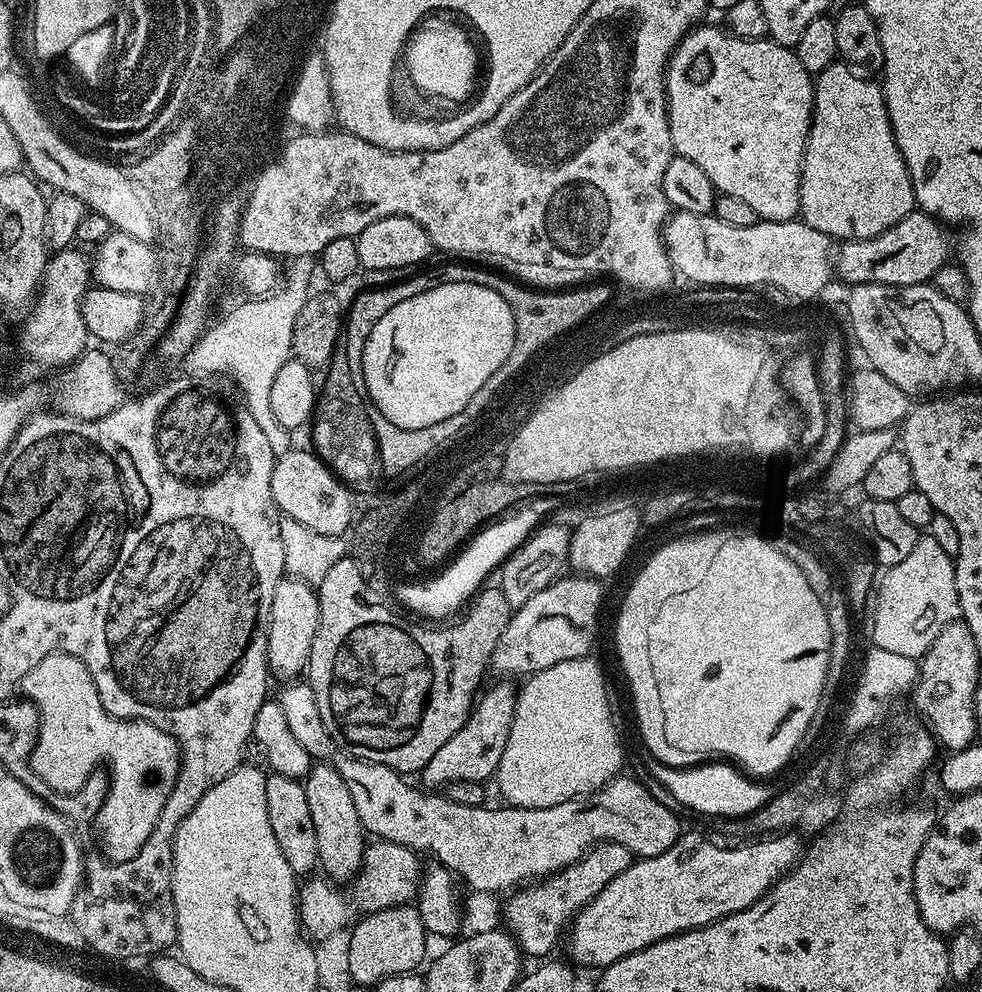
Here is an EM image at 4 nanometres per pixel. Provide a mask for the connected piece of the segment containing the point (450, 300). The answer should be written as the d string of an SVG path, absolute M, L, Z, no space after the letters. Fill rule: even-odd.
M445 279L414 298L406 298L406 302L398 302L398 306L374 322L374 330L370 330L362 354L362 388L371 407L394 422L394 426L422 430L420 424L432 424L432 420L452 416L452 412L484 384L488 372L494 371L496 364L508 356L508 348L512 348L510 302L506 302L498 290L490 290L487 286Z

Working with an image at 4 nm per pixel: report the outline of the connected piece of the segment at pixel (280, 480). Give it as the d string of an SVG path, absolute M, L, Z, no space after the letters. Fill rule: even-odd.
M291 450L272 465L272 497L283 515L317 531L318 534L343 537L352 524L352 496L339 476L315 451Z

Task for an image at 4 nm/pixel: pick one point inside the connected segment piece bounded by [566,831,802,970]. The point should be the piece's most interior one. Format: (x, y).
(696, 882)

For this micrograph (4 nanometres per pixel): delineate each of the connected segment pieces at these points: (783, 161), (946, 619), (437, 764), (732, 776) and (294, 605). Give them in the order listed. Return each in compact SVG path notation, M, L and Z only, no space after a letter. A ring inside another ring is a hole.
M697 26L687 32L668 59L668 66L664 74L664 88L668 91L668 129L672 139L672 150L675 155L690 158L710 178L712 187L717 193L739 198L741 202L754 209L754 214L760 220L772 220L782 223L795 220L800 216L800 175L804 161L804 147L808 141L808 127L812 124L812 103L814 102L814 76L798 62L795 51L781 44L775 44L770 38L763 40L743 40L741 36L729 34L723 27L704 28Z
M927 534L921 535L917 539L914 550L910 550L910 554L906 554L906 558L902 558L902 562L895 564L893 568L887 569L883 573L884 577L880 580L880 589L876 592L876 609L872 612L872 641L875 646L881 647L882 650L890 650L891 653L905 655L906 658L917 659L925 656L930 650L930 646L934 642L934 638L938 638L938 634L948 624L953 623L960 616L960 603L958 602L958 590L956 589L956 566L953 557L946 554L946 550L942 550L942 546L938 546L938 542L934 542L934 538Z
M496 682L493 688L483 691L475 701L472 712L466 718L464 727L458 730L447 744L430 758L429 762L420 771L426 785L448 786L454 781L474 781L481 783L491 779L500 765L502 753L509 741L510 726L514 726L514 710L518 695L517 685L512 682Z
M704 762L691 767L665 764L663 768L656 768L652 779L655 783L666 786L666 790L670 790L670 794L674 794L674 798L678 798L678 802L682 802L682 806L686 806L694 814L700 815L701 812L704 816L712 816L711 818L744 816L761 808L770 795L770 789L764 785L767 783L753 782L743 771L737 770L728 762Z
M281 578L274 590L268 623L268 667L273 677L296 678L299 672L301 675L307 669L319 617L320 598L317 589L305 580Z

